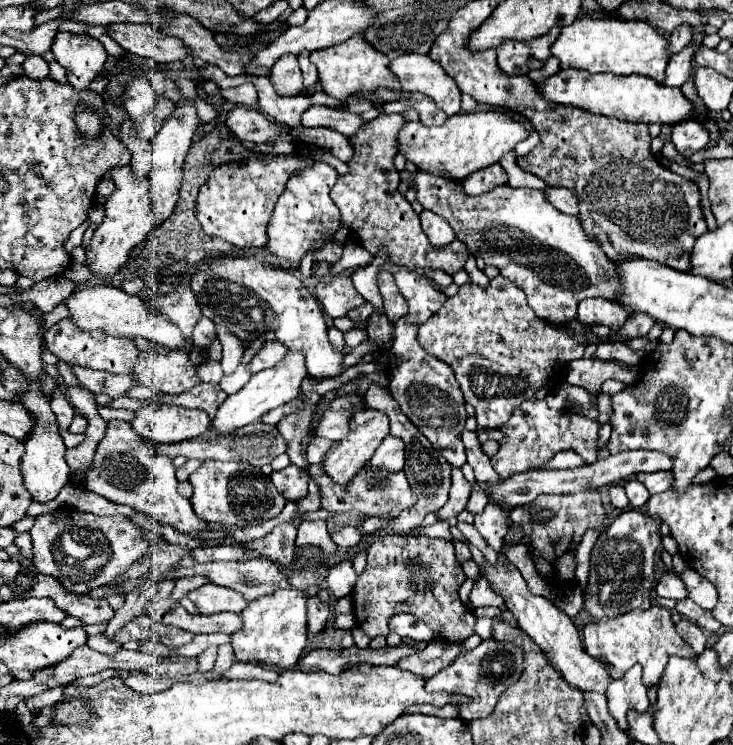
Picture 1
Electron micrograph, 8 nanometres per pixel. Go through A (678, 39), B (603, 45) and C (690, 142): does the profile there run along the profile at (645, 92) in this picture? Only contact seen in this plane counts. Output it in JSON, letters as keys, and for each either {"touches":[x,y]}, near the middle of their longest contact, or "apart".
{"A":"apart","B":{"touches":[613,74]},"C":{"touches":[688,120]}}

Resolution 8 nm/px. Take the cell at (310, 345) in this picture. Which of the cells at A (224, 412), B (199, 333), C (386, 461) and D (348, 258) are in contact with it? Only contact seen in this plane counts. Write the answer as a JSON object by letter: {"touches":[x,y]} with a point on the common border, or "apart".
{"A":{"touches":[304,359]},"B":{"touches":[210,319]},"C":"apart","D":"apart"}

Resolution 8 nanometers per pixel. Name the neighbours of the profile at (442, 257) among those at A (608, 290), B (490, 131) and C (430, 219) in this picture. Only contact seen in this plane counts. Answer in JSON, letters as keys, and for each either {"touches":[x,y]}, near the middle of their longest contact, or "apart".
{"A":{"touches":[464,243]},"B":{"touches":[397,135]},"C":{"touches":[428,238]}}

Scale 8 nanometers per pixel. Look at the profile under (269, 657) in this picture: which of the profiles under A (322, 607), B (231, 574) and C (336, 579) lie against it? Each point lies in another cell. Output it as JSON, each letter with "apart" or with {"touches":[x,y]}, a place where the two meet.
{"A":{"touches":[307,617]},"B":{"touches":[276,590]},"C":{"touches":[325,577]}}

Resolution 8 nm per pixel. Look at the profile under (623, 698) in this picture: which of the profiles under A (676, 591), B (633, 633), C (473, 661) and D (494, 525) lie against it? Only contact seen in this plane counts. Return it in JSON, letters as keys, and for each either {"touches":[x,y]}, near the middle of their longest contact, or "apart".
{"A":"apart","B":{"touches":[641,675]},"C":"apart","D":"apart"}

